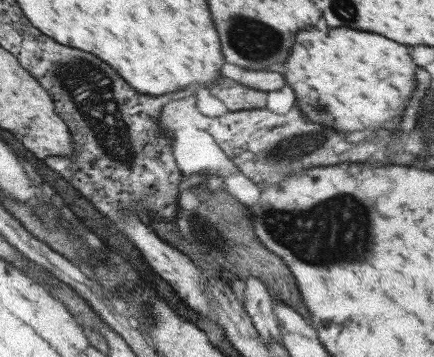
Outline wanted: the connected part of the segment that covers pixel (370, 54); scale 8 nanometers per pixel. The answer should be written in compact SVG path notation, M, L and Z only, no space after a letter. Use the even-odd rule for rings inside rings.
M307 28L295 34L293 48L279 72L295 92L297 102L301 102L299 110L309 122L331 128L335 134L353 134L365 128L377 130L383 122L391 120L391 116L401 114L415 88L415 68L417 64L407 54L407 46L395 40L353 28L327 28L325 32L319 28Z

